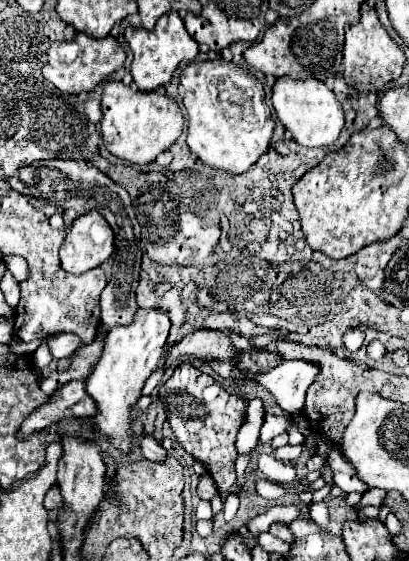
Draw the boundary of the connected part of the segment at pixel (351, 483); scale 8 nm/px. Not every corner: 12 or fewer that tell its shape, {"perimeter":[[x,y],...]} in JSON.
{"perimeter":[[329,453],[333,483],[343,493],[365,493],[367,485],[355,475],[351,463]]}

